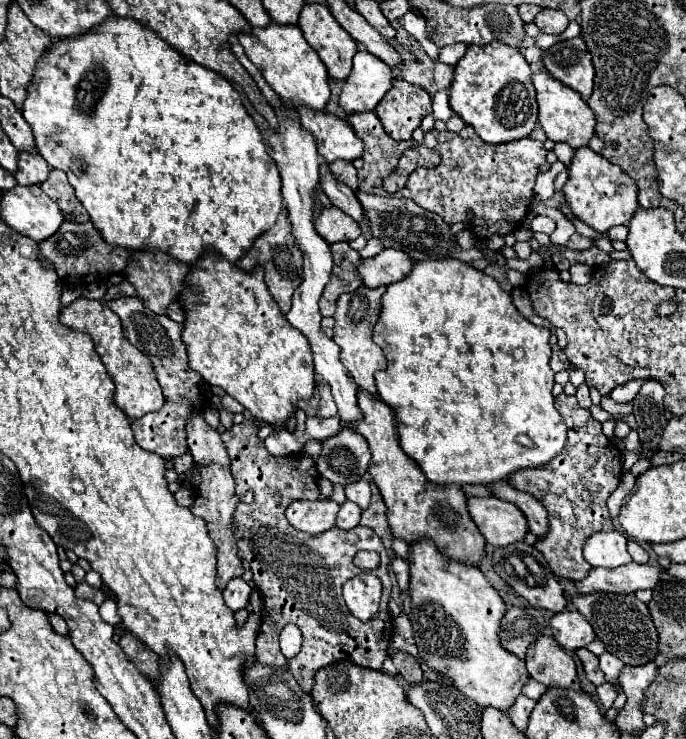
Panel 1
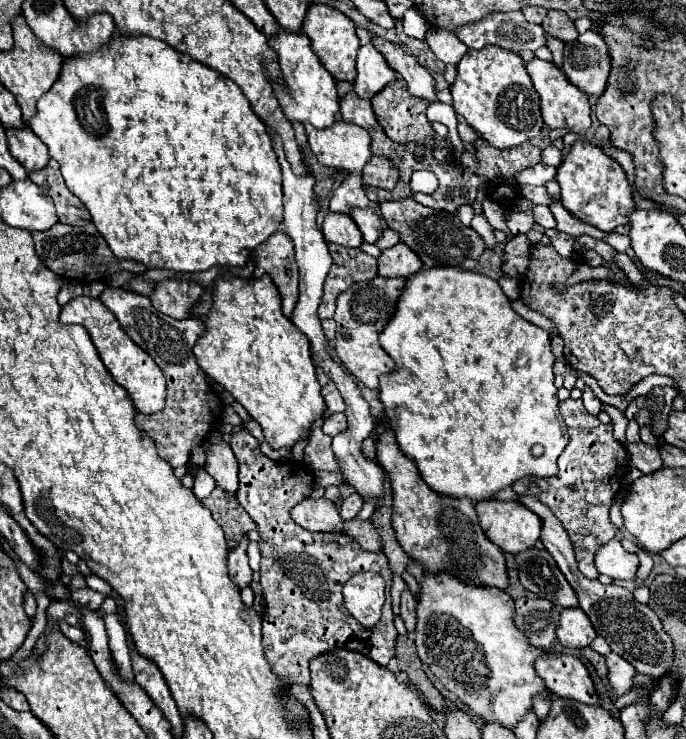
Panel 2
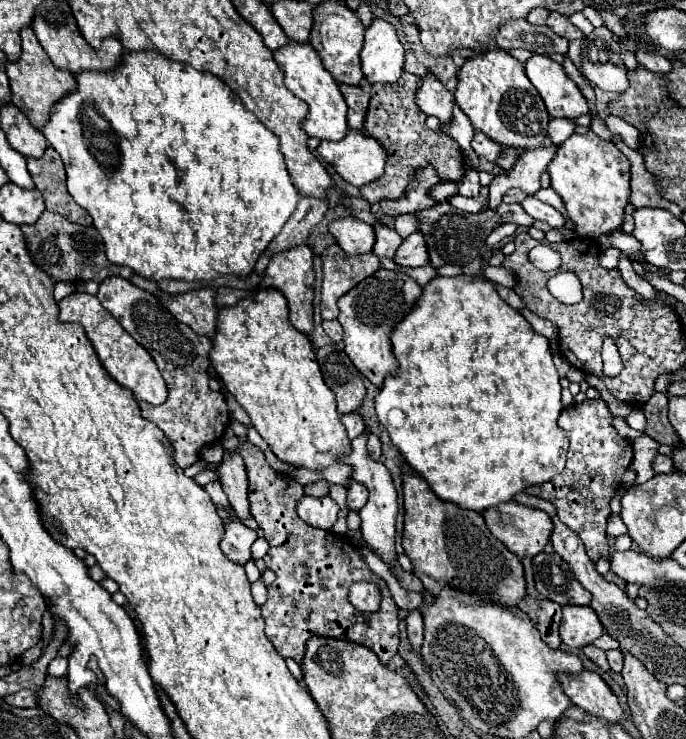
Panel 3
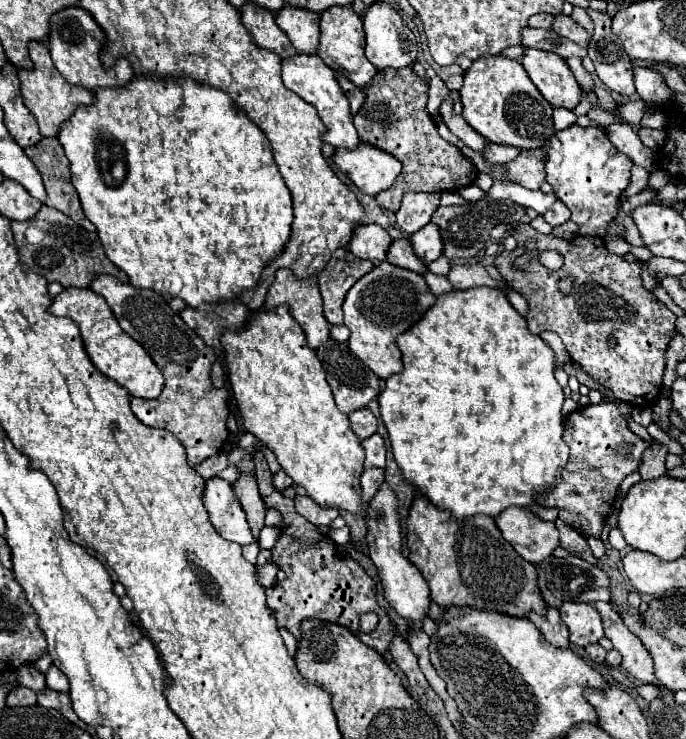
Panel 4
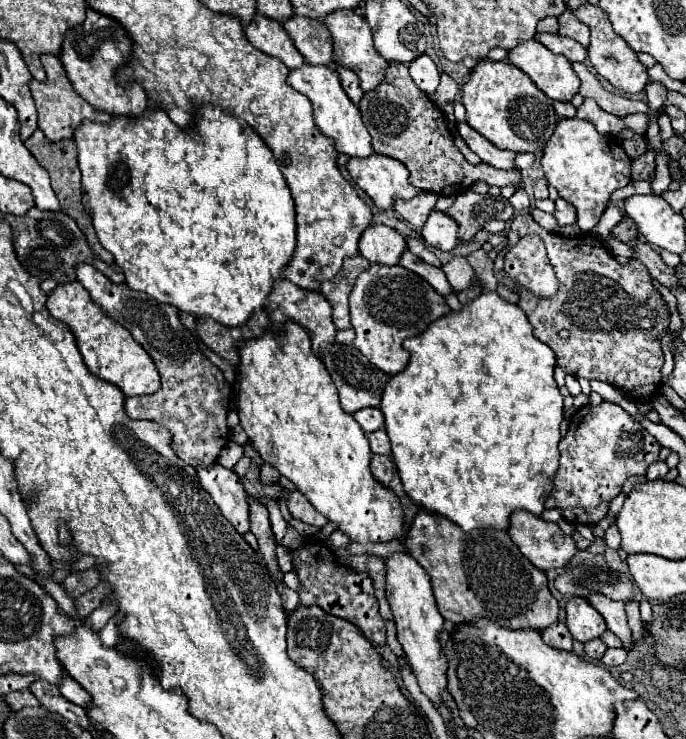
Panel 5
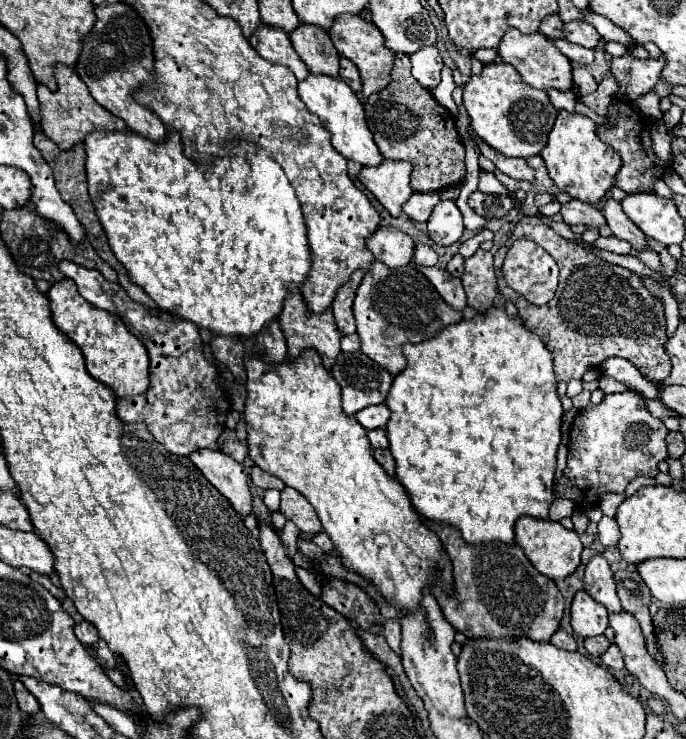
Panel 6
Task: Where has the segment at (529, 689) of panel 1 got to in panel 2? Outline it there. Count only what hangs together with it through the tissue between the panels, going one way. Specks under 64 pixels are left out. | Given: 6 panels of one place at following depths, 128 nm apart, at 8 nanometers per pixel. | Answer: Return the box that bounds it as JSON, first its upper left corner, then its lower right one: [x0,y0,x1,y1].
[534,696,550,722]

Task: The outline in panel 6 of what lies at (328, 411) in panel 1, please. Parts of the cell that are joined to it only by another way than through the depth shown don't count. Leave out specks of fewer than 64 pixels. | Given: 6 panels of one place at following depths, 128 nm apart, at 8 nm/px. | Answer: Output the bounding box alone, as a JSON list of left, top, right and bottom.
[332,352,392,416]

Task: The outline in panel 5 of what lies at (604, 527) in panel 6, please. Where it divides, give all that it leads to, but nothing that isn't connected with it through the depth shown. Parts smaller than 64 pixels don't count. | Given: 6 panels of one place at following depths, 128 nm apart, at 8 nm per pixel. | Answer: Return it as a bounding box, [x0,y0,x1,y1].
[604,524,620,550]

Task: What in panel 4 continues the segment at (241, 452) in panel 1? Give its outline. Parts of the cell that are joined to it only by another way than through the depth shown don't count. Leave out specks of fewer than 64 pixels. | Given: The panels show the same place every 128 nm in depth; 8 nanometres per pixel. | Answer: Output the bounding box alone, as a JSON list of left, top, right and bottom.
[254,452,392,652]

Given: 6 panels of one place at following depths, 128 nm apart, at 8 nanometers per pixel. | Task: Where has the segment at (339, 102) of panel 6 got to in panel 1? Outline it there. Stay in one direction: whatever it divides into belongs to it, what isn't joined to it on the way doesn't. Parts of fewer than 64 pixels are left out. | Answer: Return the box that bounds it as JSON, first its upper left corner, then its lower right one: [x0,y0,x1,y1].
[238,22,330,110]

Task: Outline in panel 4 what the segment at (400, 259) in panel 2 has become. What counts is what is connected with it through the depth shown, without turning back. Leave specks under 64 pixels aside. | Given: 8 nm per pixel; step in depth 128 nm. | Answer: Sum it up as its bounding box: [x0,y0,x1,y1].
[410,222,442,264]

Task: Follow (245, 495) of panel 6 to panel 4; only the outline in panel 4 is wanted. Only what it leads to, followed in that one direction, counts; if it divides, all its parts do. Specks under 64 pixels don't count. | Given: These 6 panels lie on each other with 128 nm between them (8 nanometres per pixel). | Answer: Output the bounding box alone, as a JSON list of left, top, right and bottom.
[204,478,254,544]

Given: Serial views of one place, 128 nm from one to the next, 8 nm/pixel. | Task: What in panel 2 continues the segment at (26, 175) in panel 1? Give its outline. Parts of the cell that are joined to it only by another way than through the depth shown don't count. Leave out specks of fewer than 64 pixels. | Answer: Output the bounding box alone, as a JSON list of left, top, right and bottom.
[6,128,48,172]

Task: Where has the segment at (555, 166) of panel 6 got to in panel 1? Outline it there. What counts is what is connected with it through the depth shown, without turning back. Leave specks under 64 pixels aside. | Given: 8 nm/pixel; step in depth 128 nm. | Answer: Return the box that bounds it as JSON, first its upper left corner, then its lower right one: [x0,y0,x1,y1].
[564,146,638,232]

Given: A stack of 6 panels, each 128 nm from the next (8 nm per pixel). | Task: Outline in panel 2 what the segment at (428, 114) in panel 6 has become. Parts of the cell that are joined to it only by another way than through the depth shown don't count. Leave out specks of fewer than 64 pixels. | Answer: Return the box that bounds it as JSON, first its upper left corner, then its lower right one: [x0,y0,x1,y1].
[362,80,436,190]

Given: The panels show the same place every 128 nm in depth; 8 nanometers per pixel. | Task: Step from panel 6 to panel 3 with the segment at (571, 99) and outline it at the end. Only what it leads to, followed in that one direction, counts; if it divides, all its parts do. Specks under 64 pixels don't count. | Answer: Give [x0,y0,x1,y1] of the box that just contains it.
[548,118,574,144]

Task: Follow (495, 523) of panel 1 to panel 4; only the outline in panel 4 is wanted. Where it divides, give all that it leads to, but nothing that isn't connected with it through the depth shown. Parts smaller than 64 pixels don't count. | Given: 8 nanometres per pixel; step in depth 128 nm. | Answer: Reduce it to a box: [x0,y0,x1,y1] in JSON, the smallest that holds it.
[496,508,560,564]

